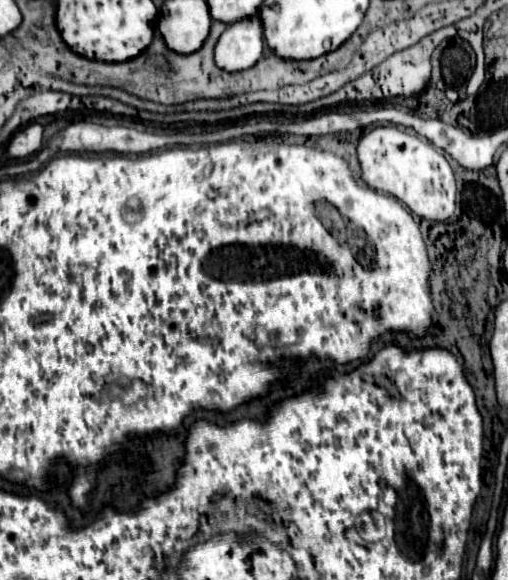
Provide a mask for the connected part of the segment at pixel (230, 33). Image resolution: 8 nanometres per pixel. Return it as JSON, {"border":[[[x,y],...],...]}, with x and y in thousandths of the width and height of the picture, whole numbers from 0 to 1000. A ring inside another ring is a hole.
{"border":[[[488,29],[480,36],[465,36],[445,47],[445,53],[433,60],[425,74],[421,105],[433,119],[449,126],[480,122],[504,112],[516,88],[520,67],[512,33]]]}

